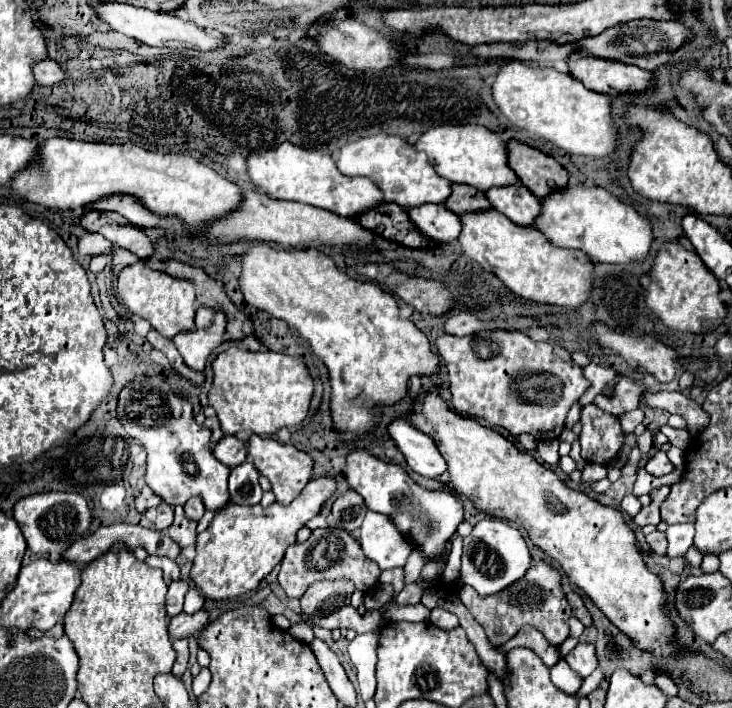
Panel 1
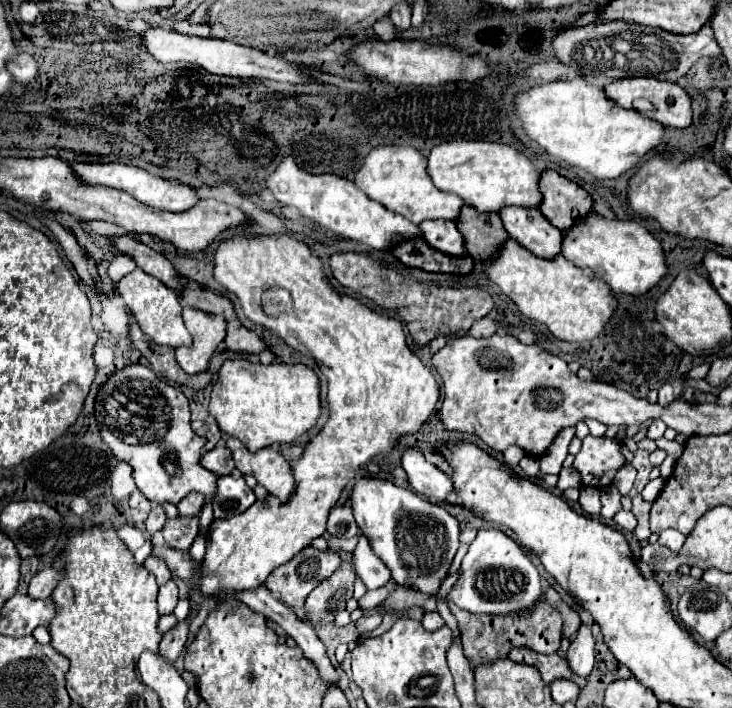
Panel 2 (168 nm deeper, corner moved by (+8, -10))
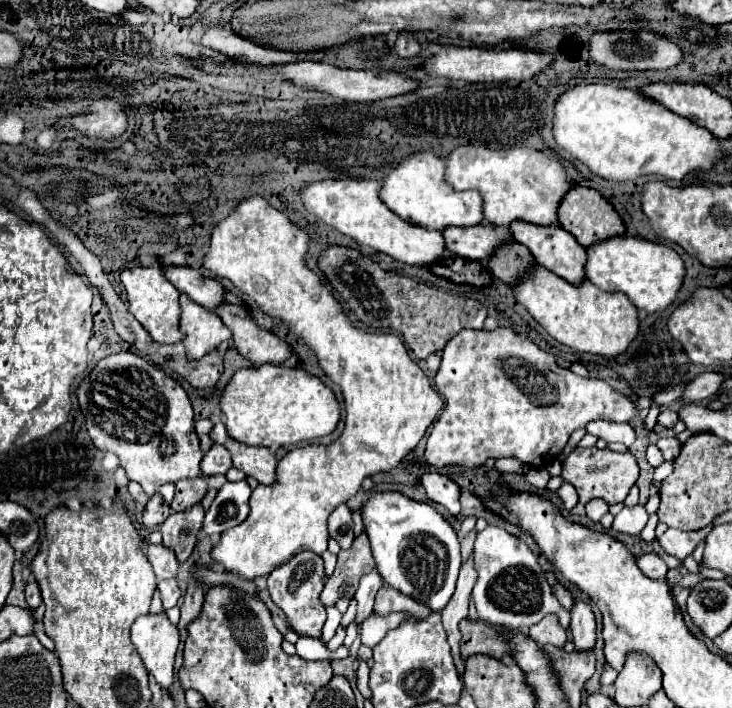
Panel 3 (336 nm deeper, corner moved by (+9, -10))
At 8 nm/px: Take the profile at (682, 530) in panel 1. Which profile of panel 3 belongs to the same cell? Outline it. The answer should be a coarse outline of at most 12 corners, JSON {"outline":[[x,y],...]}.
{"outline":[[713,524],[699,532],[667,528],[657,540],[661,548],[685,560],[709,534]]}

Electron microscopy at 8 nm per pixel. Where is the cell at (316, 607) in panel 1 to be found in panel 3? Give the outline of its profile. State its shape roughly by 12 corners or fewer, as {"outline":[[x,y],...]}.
{"outline":[[367,536],[353,540],[337,554],[321,604],[335,606],[339,598],[353,598],[359,578],[371,568]]}

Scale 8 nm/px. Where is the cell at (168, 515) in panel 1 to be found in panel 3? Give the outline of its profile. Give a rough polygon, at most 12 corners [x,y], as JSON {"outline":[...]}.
{"outline":[[161,494],[151,496],[143,512],[147,528],[163,524],[169,506]]}

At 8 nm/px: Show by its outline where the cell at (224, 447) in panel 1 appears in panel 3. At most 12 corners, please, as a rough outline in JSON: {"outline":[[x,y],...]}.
{"outline":[[225,446],[213,448],[201,460],[205,476],[225,474],[231,468],[231,454]]}

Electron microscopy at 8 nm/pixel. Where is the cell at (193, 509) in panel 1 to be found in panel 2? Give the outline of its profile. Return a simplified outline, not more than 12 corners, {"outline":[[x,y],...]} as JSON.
{"outline":[[190,492],[178,502],[180,516],[200,514],[204,494]]}

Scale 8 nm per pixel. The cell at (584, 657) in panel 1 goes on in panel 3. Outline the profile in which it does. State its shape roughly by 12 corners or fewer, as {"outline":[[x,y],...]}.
{"outline":[[587,602],[571,610],[575,650],[595,648],[595,616]]}

